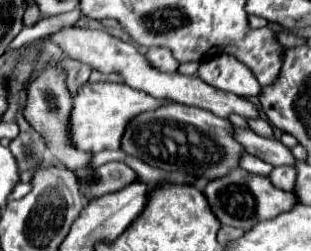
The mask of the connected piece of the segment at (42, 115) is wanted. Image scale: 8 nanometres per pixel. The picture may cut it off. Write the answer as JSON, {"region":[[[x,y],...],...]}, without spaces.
{"region":[[[50,65],[46,67],[44,73],[40,73],[40,77],[30,85],[28,89],[28,105],[24,109],[24,117],[28,119],[28,123],[42,133],[42,137],[46,139],[46,145],[50,149],[50,153],[62,161],[68,169],[76,171],[76,175],[80,175],[82,179],[92,183],[92,171],[86,169],[88,161],[92,159],[92,155],[86,155],[82,151],[78,151],[76,147],[70,145],[70,133],[68,133],[68,115],[72,109],[72,95],[68,95],[66,87],[62,87],[62,75],[58,75],[58,65]]]}

